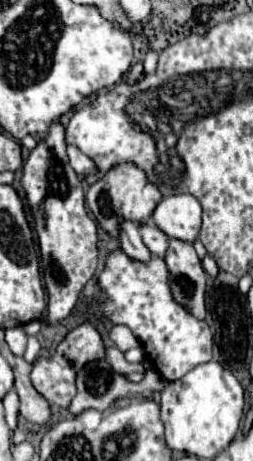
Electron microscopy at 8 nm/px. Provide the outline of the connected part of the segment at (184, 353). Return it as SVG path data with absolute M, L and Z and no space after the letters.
M121 248L109 252L107 260L105 260L105 268L99 274L99 290L107 296L103 302L99 302L99 310L105 318L109 318L113 324L125 324L131 328L133 336L137 336L137 340L141 342L143 350L145 350L145 360L161 374L161 378L165 378L167 382L179 380L183 374L187 374L187 370L195 368L197 364L209 362L213 358L211 350L213 350L213 334L207 326L205 320L195 318L185 306L181 306L171 292L169 286L169 268L165 264L163 258L151 258L149 262L139 262L129 258Z

